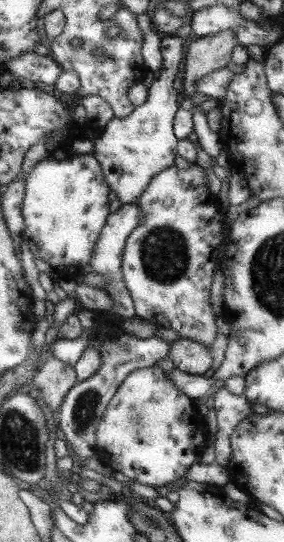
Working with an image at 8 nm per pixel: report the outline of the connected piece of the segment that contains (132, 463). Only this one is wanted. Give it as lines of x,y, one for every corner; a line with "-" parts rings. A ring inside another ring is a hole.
161,367
133,370
116,389
97,425
96,456
109,468
150,487
178,488
183,476
197,462
197,448
206,448
210,435
205,418
197,412
189,395
168,378

